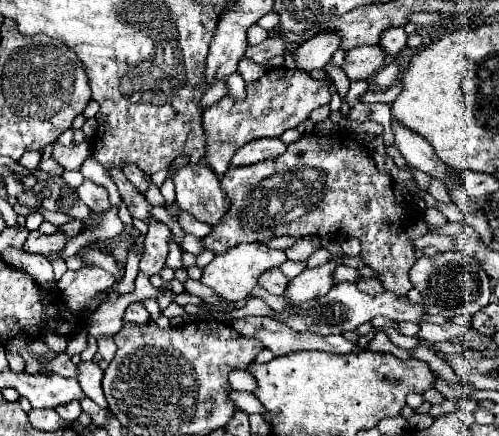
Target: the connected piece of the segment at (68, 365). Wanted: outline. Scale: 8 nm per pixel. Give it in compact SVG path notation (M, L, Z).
M56 354L54 358L50 360L42 360L42 372L40 374L58 374L58 376L70 376L70 378L76 378L78 376L78 366L64 354Z

